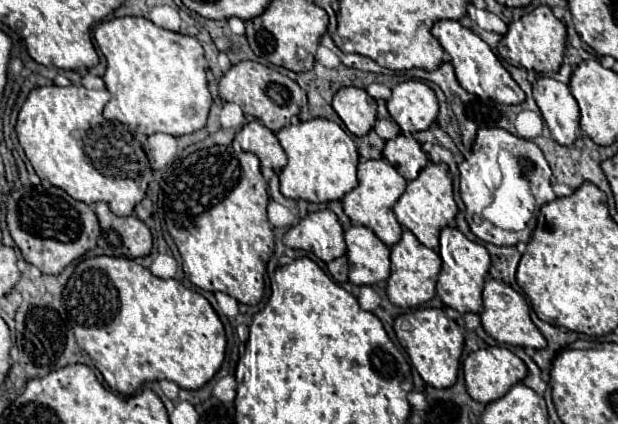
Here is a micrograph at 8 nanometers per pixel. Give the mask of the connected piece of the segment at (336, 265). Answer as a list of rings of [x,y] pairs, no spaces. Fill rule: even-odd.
[[[340,256],[328,264],[328,272],[336,282],[346,282],[348,280],[348,260],[346,256]]]

